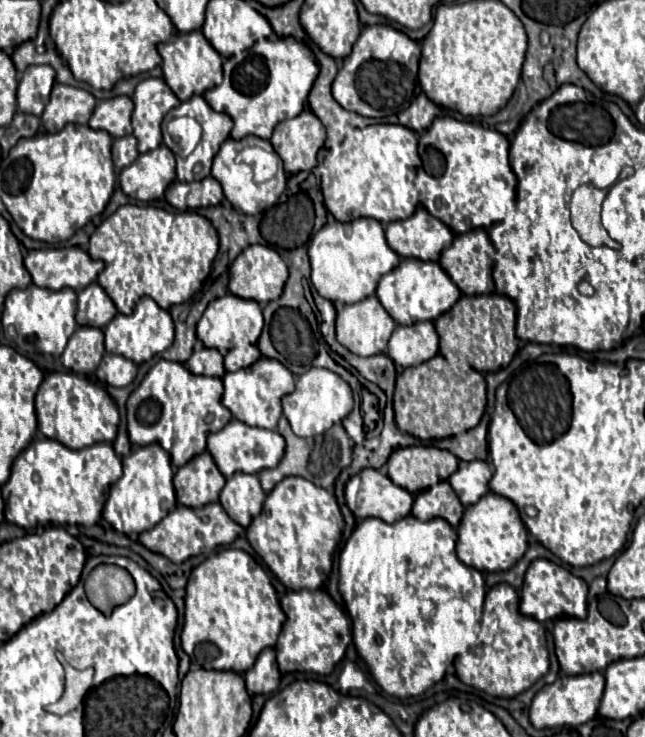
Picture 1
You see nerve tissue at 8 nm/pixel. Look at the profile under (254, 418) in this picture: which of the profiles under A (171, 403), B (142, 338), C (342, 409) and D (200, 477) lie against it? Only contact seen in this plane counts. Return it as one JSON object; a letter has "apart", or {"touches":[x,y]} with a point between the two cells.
{"A":{"touches":[221,400]},"B":"apart","C":{"touches":[286,395]},"D":"apart"}

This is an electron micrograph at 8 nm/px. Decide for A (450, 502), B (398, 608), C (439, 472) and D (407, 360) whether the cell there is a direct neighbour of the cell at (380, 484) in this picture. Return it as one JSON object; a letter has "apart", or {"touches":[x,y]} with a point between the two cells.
{"A":{"touches":[412,504]},"B":{"touches":[384,519]},"C":{"touches":[397,484]},"D":"apart"}

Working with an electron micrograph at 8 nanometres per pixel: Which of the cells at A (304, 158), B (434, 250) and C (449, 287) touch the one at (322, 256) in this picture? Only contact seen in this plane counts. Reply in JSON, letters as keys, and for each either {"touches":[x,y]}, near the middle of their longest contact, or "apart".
{"A":"apart","B":{"touches":[389,244]},"C":{"touches":[385,273]}}

